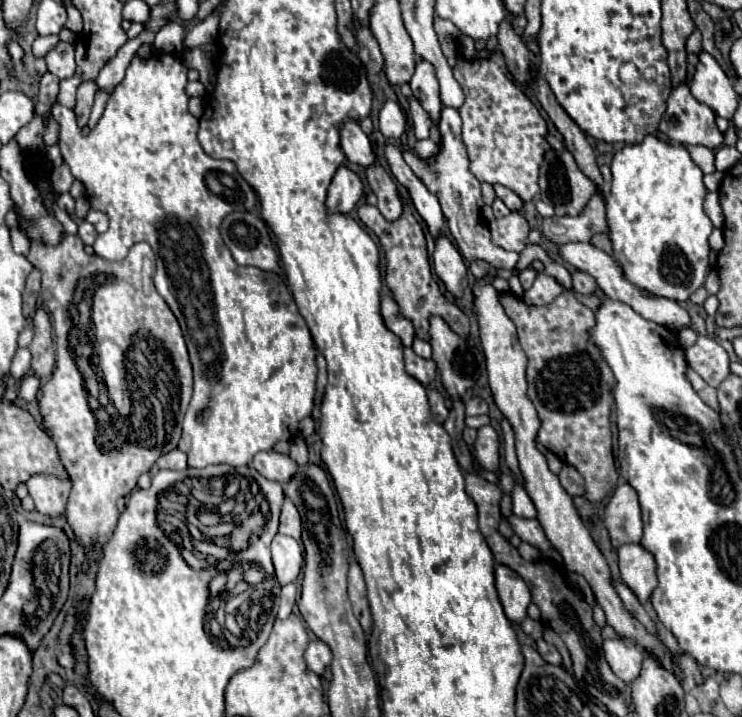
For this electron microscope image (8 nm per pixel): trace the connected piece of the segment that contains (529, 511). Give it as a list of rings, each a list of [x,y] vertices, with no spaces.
[[[515,486],[513,490],[513,512],[521,518],[535,518],[535,506],[523,486]]]

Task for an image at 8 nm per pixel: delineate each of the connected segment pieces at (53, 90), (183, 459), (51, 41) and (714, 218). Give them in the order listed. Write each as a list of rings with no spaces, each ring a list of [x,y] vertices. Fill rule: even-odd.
[[[47,72],[39,82],[39,96],[37,96],[37,106],[35,106],[35,110],[43,116],[43,120],[47,120],[51,106],[57,102],[57,94],[59,94],[59,78]]]
[[[171,450],[157,460],[157,466],[161,470],[185,470],[187,468],[187,456],[181,450]]]
[[[37,36],[33,42],[33,56],[43,58],[49,50],[55,48],[57,42],[59,42],[59,36]]]
[[[709,192],[709,194],[707,194],[707,198],[705,198],[705,212],[707,212],[707,216],[711,218],[711,222],[713,222],[715,228],[721,228],[721,226],[723,226],[723,220],[725,220],[725,218],[723,218],[723,210],[721,210],[717,192]]]

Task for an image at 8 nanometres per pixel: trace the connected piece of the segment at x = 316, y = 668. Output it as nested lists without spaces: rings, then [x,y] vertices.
[[[321,640],[309,642],[309,646],[305,650],[305,662],[315,674],[321,676],[327,670],[327,666],[331,664],[331,658],[333,658],[333,654],[325,642],[321,642]]]

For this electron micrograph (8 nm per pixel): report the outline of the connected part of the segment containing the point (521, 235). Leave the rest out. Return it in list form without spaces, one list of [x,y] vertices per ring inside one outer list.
[[[511,212],[489,224],[491,238],[503,250],[523,250],[527,246],[529,222],[521,212]]]

